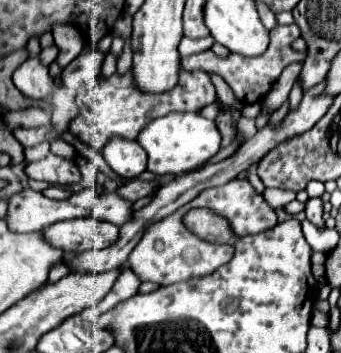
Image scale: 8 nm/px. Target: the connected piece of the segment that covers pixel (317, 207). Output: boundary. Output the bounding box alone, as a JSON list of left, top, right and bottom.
[306,197,324,227]

